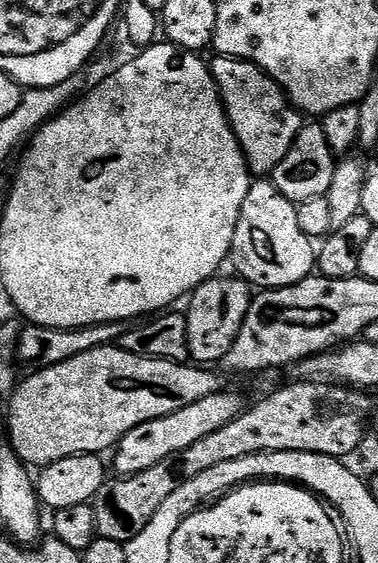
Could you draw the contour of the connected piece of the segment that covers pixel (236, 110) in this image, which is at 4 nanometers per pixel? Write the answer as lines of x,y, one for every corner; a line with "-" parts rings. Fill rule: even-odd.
213,56
210,61
212,78
220,92
230,127
246,155
248,169
257,178
267,178
286,159
286,151
294,147
294,139
304,130
305,114
293,105
283,87
266,71
241,57

